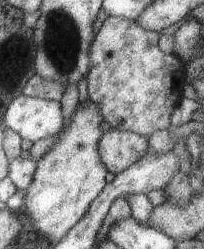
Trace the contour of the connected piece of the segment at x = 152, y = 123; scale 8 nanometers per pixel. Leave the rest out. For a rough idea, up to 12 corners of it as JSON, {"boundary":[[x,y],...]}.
{"boundary":[[108,16],[89,95],[112,129],[170,128],[186,63],[159,32]]}

